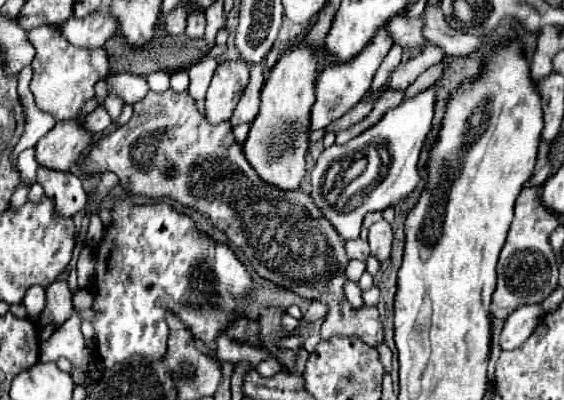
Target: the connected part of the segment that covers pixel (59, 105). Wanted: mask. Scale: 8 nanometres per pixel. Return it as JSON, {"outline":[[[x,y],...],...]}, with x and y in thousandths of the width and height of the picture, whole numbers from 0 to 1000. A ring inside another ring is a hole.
{"outline":[[[74,63],[67,73],[55,73],[46,83],[53,108],[64,123],[60,143],[60,188],[53,208],[53,228],[60,240],[66,268],[92,283],[103,303],[145,303],[142,273],[152,253],[167,243],[167,213],[174,198],[184,198],[191,188],[191,143],[184,123],[149,123],[149,118],[128,118],[110,88],[103,88],[99,68]]]}

